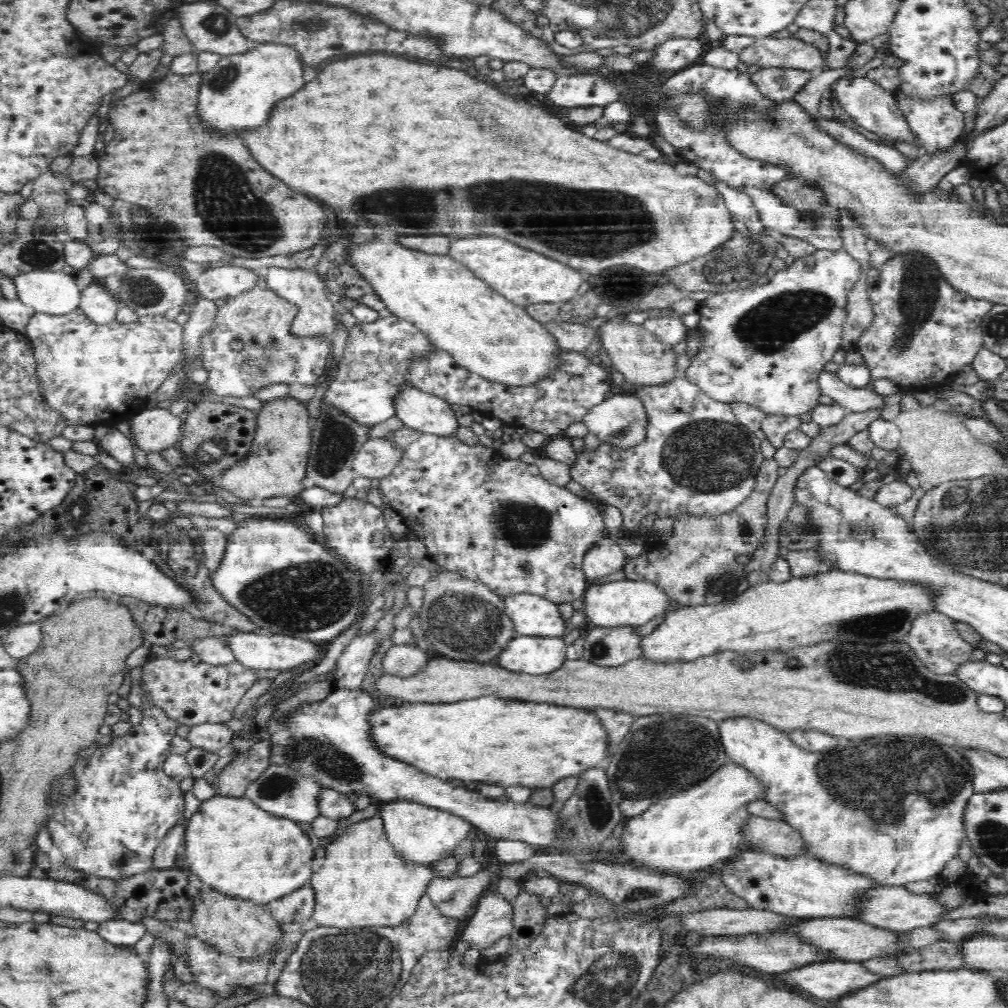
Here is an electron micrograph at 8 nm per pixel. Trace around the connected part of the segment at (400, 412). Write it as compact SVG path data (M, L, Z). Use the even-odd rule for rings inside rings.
M410 386L397 400L396 416L411 430L452 438L458 434L460 424L457 420L459 413L454 412L450 405L437 396Z

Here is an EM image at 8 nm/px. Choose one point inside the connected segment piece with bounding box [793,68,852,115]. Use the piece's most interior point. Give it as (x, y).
(809, 96)

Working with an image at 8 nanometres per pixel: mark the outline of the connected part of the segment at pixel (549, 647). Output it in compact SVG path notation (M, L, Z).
M515 634L498 651L496 662L502 668L525 675L546 675L567 658L562 637Z

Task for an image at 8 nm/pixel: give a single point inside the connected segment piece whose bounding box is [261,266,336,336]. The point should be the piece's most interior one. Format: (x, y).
(304, 286)

